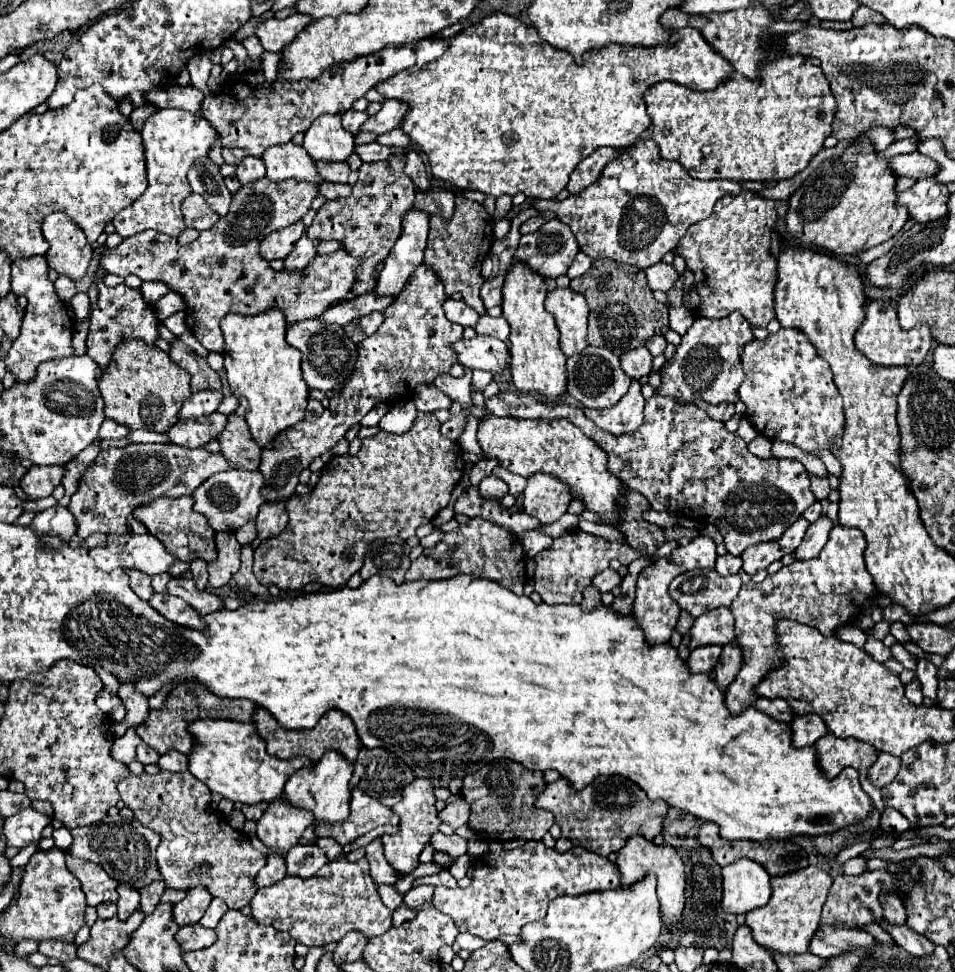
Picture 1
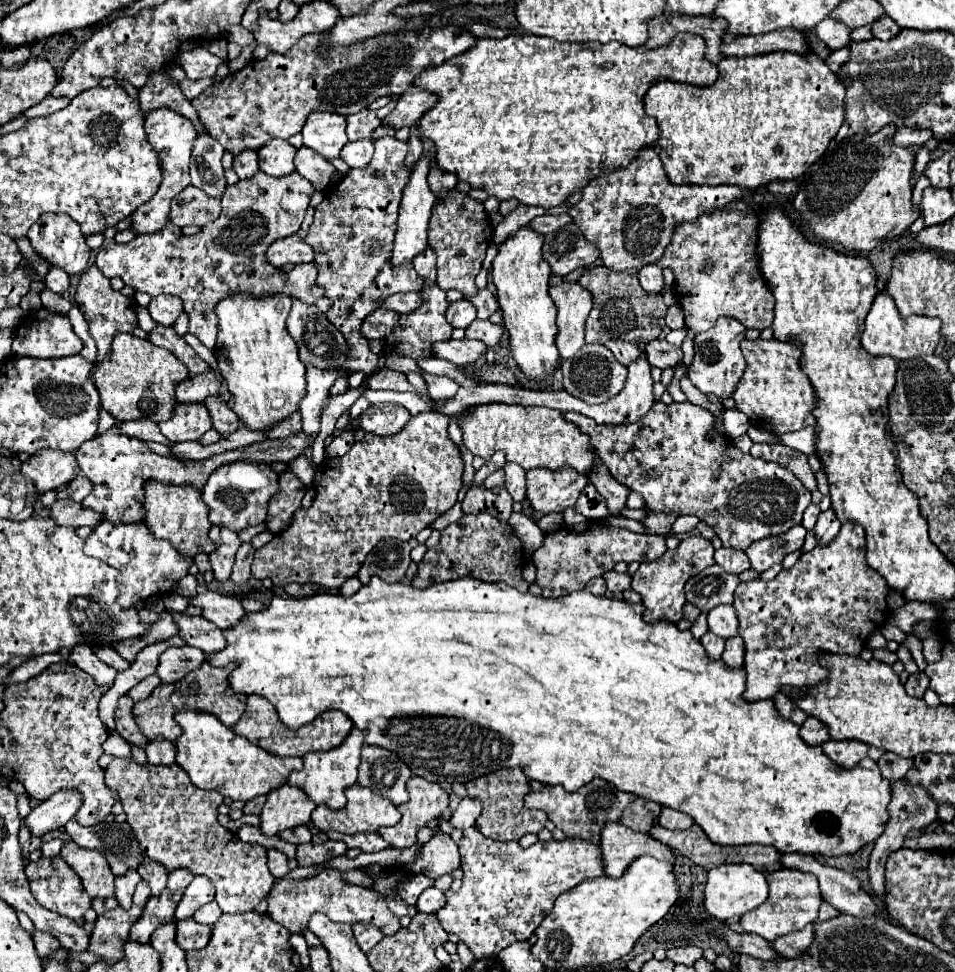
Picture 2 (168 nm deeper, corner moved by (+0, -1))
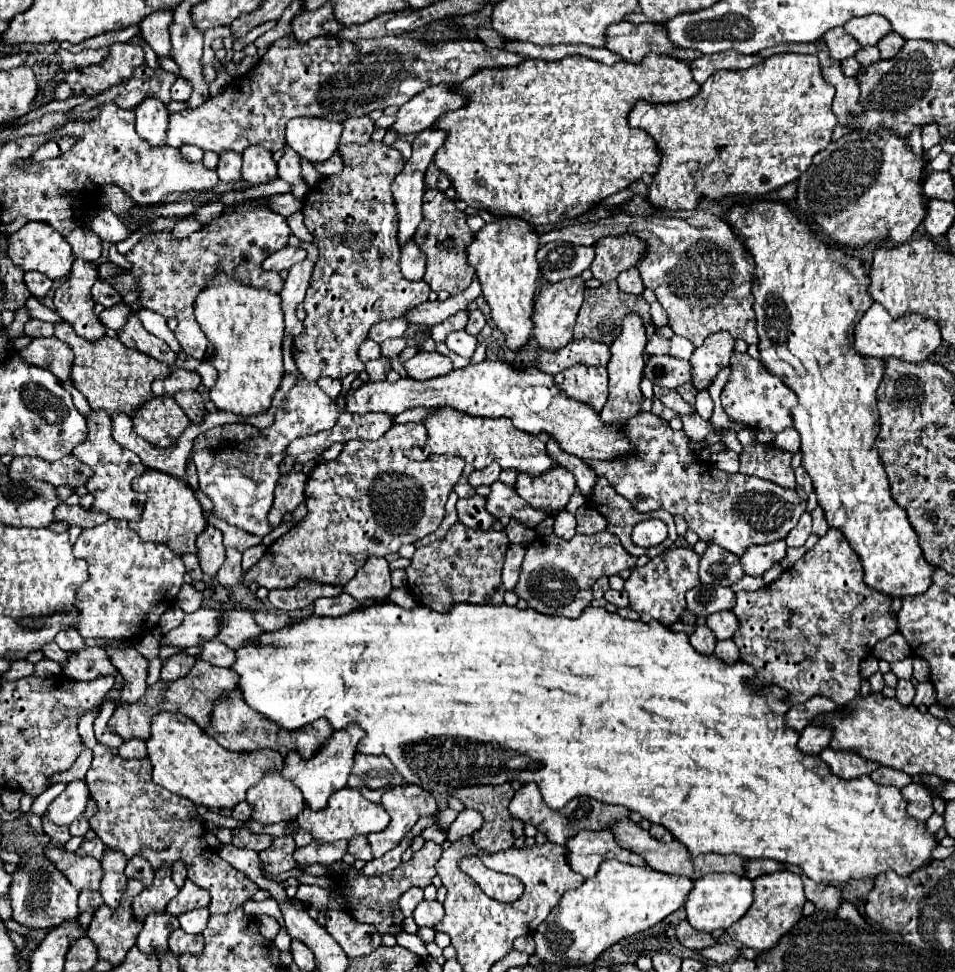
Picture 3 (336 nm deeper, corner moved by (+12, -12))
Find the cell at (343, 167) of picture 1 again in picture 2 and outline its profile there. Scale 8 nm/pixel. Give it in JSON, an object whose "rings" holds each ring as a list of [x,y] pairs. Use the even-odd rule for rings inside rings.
{"rings":[[[306,146],[298,148],[294,166],[296,166],[296,172],[302,174],[306,180],[310,180],[318,192],[326,190],[326,186],[330,184],[330,178],[336,172],[334,166],[326,158],[322,158],[320,154],[314,154],[314,150]]]}

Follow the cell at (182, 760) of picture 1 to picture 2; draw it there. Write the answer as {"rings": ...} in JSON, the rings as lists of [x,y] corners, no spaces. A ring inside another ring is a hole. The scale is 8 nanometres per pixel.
{"rings":[[[156,738],[154,742],[146,742],[144,746],[146,758],[150,764],[174,764],[174,744],[166,742],[162,738]]]}

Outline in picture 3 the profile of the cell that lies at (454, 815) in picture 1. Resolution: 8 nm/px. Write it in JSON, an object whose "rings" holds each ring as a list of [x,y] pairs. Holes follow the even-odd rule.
{"rings":[[[464,809],[464,811],[458,813],[456,821],[448,827],[448,841],[454,843],[454,841],[458,841],[460,837],[472,835],[480,825],[482,825],[482,815],[480,815],[478,811]]]}

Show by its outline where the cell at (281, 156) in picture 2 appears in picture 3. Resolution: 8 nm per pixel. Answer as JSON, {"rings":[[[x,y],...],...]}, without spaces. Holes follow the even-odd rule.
{"rings":[[[250,147],[244,151],[244,165],[242,165],[242,177],[250,185],[262,185],[270,183],[278,177],[278,165],[272,159],[272,153],[262,147]]]}

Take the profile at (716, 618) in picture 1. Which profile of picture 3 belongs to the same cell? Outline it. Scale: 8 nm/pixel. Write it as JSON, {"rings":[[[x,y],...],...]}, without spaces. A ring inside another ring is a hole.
{"rings":[[[720,611],[720,613],[712,613],[706,617],[706,627],[714,633],[714,637],[720,639],[730,639],[736,629],[738,629],[738,619],[734,621],[734,613],[732,611]]]}

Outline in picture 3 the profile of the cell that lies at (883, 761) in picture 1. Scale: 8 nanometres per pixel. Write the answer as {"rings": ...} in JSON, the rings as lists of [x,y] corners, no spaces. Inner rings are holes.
{"rings":[[[878,767],[874,773],[870,773],[870,779],[874,783],[880,783],[880,785],[894,785],[898,789],[906,787],[908,783],[912,783],[912,777],[908,773],[902,773],[902,771],[896,771],[896,769],[890,769],[890,767]]]}

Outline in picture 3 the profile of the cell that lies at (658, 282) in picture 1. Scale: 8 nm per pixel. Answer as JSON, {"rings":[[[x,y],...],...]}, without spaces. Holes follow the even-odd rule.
{"rings":[[[636,267],[620,273],[616,281],[618,281],[618,287],[624,293],[632,293],[632,295],[642,295],[644,293],[644,283],[642,283],[642,277],[640,277],[640,273],[638,273]]]}

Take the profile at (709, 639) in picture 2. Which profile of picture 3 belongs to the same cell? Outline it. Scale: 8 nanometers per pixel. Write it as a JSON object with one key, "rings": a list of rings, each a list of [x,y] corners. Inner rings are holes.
{"rings":[[[704,625],[702,627],[696,627],[696,631],[692,633],[690,637],[690,643],[692,647],[702,653],[702,655],[712,655],[714,653],[714,645],[716,645],[716,639],[714,635],[710,633],[710,629],[706,629]]]}

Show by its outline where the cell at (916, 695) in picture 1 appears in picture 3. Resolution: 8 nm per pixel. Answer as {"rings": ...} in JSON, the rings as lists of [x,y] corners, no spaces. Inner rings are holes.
{"rings":[[[900,679],[898,685],[896,685],[896,699],[898,699],[902,705],[912,705],[912,699],[914,699],[914,685],[912,685],[910,681]]]}

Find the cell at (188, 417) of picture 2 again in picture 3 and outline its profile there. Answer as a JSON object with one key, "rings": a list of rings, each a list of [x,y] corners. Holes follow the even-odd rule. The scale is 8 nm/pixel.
{"rings":[[[154,397],[132,415],[136,433],[158,449],[172,447],[174,441],[188,429],[190,421],[180,405],[170,397]]]}

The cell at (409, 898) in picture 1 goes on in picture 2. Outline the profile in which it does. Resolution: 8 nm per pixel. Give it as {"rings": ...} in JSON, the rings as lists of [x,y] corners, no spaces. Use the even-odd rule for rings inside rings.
{"rings":[[[434,886],[424,890],[420,900],[418,900],[418,904],[416,904],[416,908],[420,912],[428,912],[428,914],[436,914],[442,906],[446,906],[446,896],[444,896],[442,890],[438,890]]]}

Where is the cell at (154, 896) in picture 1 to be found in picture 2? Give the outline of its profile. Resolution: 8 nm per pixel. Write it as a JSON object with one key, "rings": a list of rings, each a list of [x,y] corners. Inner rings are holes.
{"rings":[[[144,858],[142,864],[138,866],[138,874],[142,876],[144,882],[148,882],[152,894],[160,894],[164,888],[166,888],[166,880],[168,880],[168,872],[162,864],[150,860],[150,858]]]}

